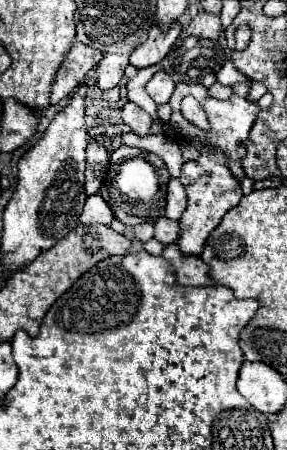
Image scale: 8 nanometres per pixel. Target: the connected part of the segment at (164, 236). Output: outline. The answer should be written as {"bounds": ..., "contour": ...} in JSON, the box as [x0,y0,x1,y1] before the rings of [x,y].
{"bounds":[155,218,179,246],"contour":[[[159,218],[155,222],[155,238],[163,246],[169,246],[171,242],[175,242],[179,238],[179,222],[177,220],[169,220],[169,218]]]}

